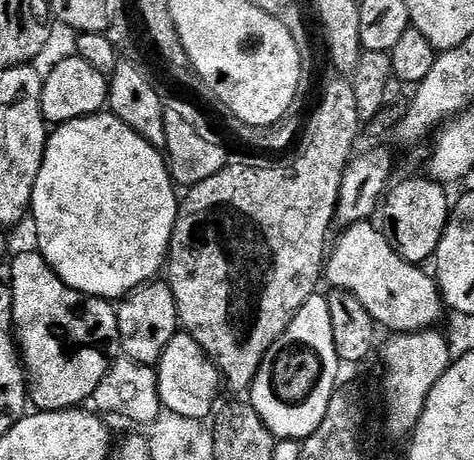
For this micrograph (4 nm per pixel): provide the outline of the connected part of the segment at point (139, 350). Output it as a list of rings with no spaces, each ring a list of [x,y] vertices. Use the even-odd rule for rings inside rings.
[[[153,280],[132,291],[119,303],[116,315],[120,332],[119,349],[123,357],[140,365],[155,367],[167,345],[181,329],[174,292],[164,280]]]

